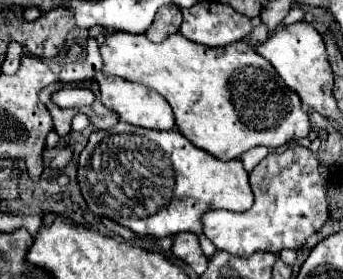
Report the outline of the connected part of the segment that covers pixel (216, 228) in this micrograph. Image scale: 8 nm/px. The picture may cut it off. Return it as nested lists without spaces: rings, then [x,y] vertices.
[[[297,146],[295,150],[287,148],[283,154],[271,152],[261,160],[261,164],[257,164],[249,178],[255,180],[255,204],[247,212],[235,214],[215,210],[203,216],[203,234],[217,250],[225,250],[241,258],[247,258],[257,250],[273,254],[279,254],[285,246],[295,250],[327,222],[327,188],[321,164],[309,148]]]

